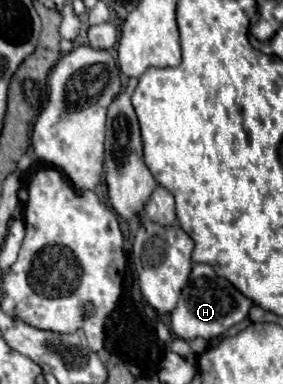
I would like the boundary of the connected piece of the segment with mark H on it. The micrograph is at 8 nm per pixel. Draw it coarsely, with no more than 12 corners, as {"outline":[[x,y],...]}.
{"outline":[[192,265],[172,311],[180,339],[212,339],[252,301],[210,265]]}

